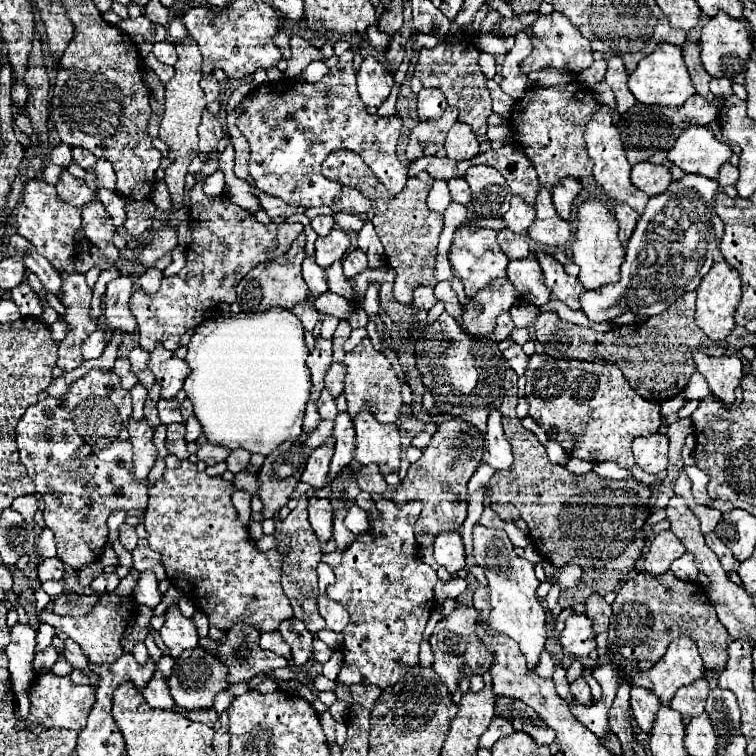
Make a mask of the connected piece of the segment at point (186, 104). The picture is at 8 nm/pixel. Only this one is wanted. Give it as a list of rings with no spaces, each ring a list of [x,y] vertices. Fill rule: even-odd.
[[[186,36],[182,42],[176,42],[176,52],[178,52],[178,62],[174,66],[176,74],[166,86],[166,104],[164,104],[166,110],[164,110],[164,118],[162,118],[162,124],[160,124],[160,140],[176,154],[176,160],[172,164],[168,164],[168,168],[166,168],[164,180],[166,180],[168,190],[172,194],[174,206],[180,206],[184,202],[184,176],[188,174],[190,162],[200,152],[196,128],[200,124],[202,110],[206,108],[206,100],[204,100],[204,92],[200,88],[202,54],[200,54],[196,40],[192,36]]]

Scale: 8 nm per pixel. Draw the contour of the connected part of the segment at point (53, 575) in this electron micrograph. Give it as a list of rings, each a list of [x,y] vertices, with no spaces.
[[[44,560],[38,566],[38,578],[42,582],[46,580],[62,580],[64,576],[64,564],[60,560]]]

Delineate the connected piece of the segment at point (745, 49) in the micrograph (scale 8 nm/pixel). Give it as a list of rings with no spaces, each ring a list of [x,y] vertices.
[[[718,12],[704,26],[700,36],[700,48],[702,48],[702,64],[710,76],[716,76],[716,78],[724,76],[732,82],[744,84],[744,70],[746,70],[746,62],[750,60],[750,54],[754,52],[754,44],[752,44],[750,32],[740,20],[724,12]]]

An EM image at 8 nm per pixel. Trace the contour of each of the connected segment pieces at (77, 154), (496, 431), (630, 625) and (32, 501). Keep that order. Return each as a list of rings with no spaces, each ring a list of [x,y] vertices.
[[[72,148],[72,160],[82,166],[82,168],[90,168],[96,164],[98,158],[92,158],[92,154],[88,150],[80,150],[80,148]]]
[[[492,410],[488,418],[488,430],[486,430],[486,452],[488,452],[488,464],[496,470],[510,468],[512,466],[512,452],[510,442],[504,436],[502,416],[500,410]]]
[[[670,570],[662,576],[640,572],[624,582],[612,604],[608,634],[608,652],[620,654],[630,662],[658,662],[674,638],[688,634],[698,644],[708,670],[726,666],[728,632],[718,620],[714,606],[708,602],[706,590],[700,584],[678,580]]]
[[[34,495],[20,496],[13,501],[11,507],[20,512],[27,523],[32,523],[38,510],[38,501]]]

